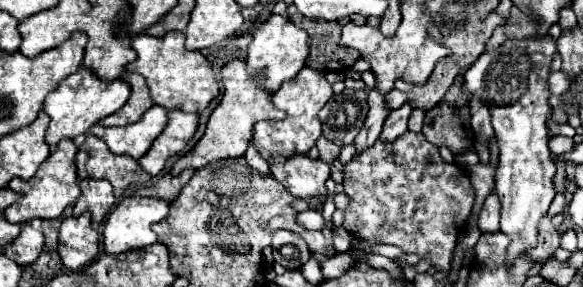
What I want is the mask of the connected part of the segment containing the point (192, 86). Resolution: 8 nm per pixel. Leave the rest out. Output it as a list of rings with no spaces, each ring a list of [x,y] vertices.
[[[181,31],[165,33],[165,37],[151,37],[141,33],[141,37],[133,39],[137,59],[127,65],[127,71],[137,71],[145,77],[155,105],[187,113],[201,113],[219,95],[219,85],[211,63],[199,51],[187,51],[183,43],[185,35]]]

